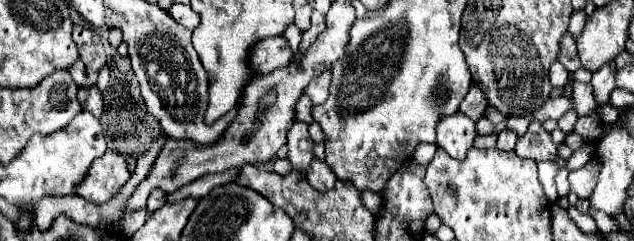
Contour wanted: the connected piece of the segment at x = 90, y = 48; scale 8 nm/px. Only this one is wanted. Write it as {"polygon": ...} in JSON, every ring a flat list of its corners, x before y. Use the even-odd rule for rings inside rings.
{"polygon":[[73,26,73,42,79,48,79,58,69,68,69,74,79,88,91,88,97,82,99,70,107,64,101,38,85,26]]}

